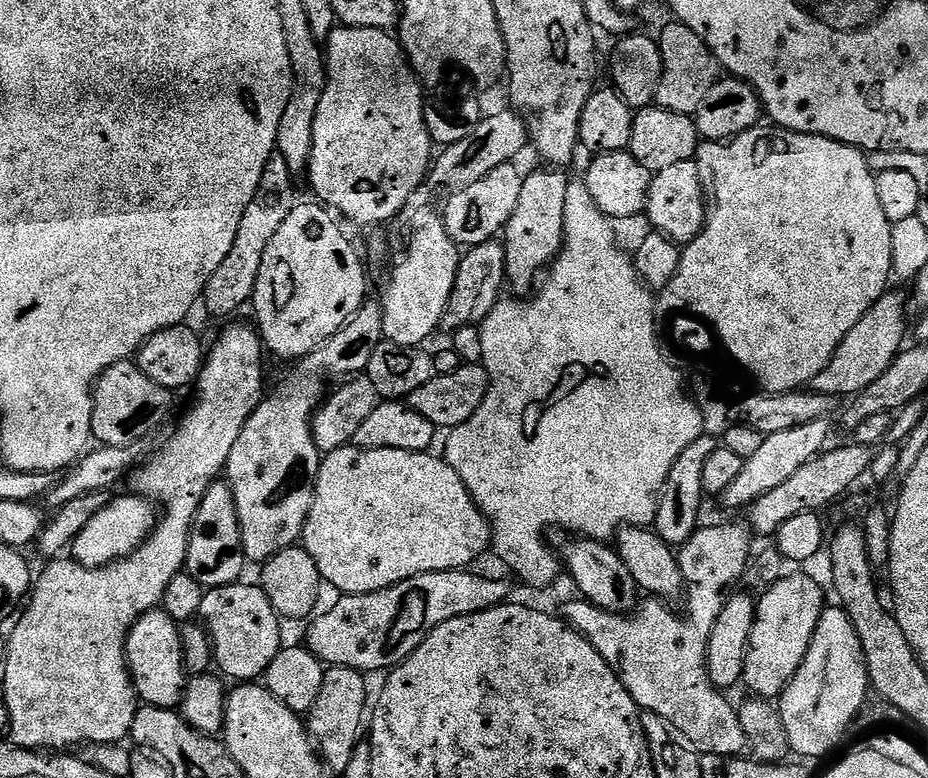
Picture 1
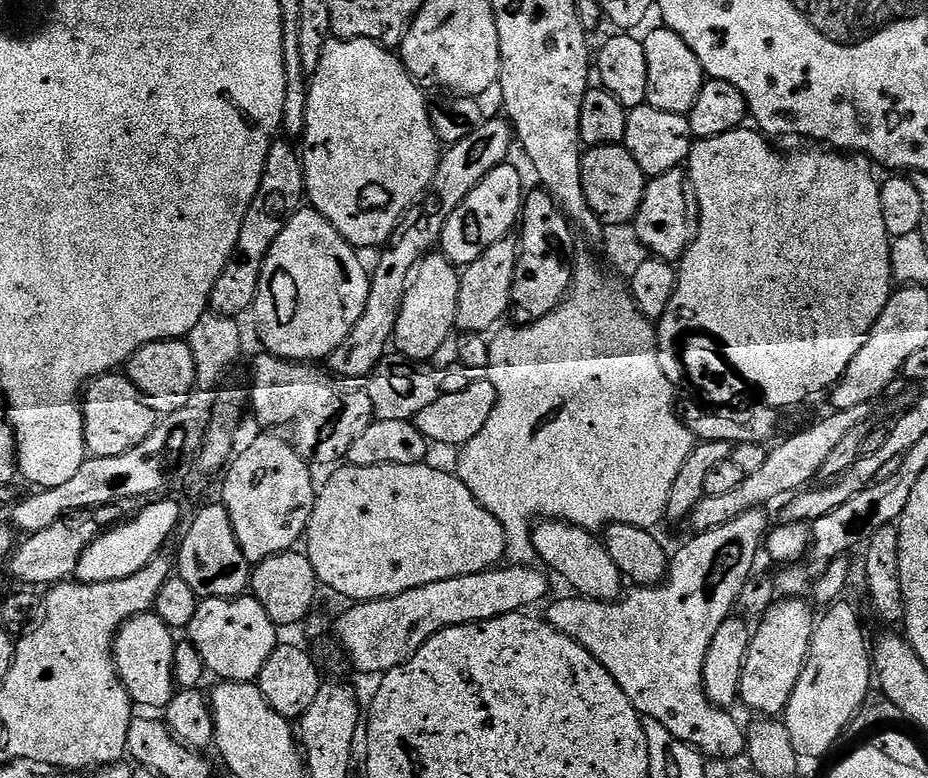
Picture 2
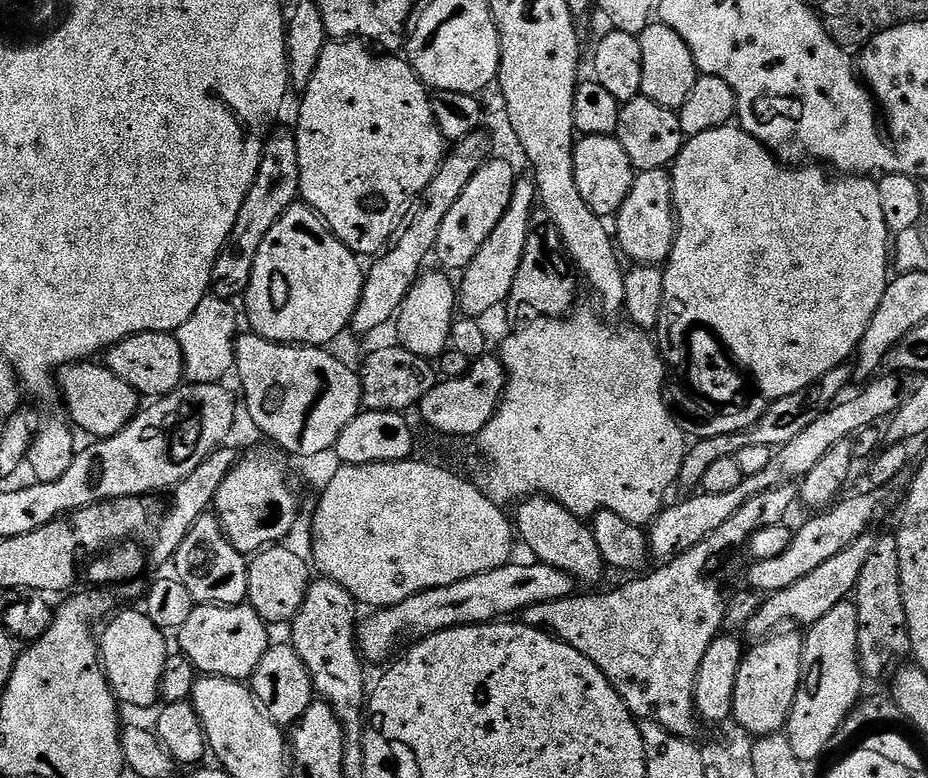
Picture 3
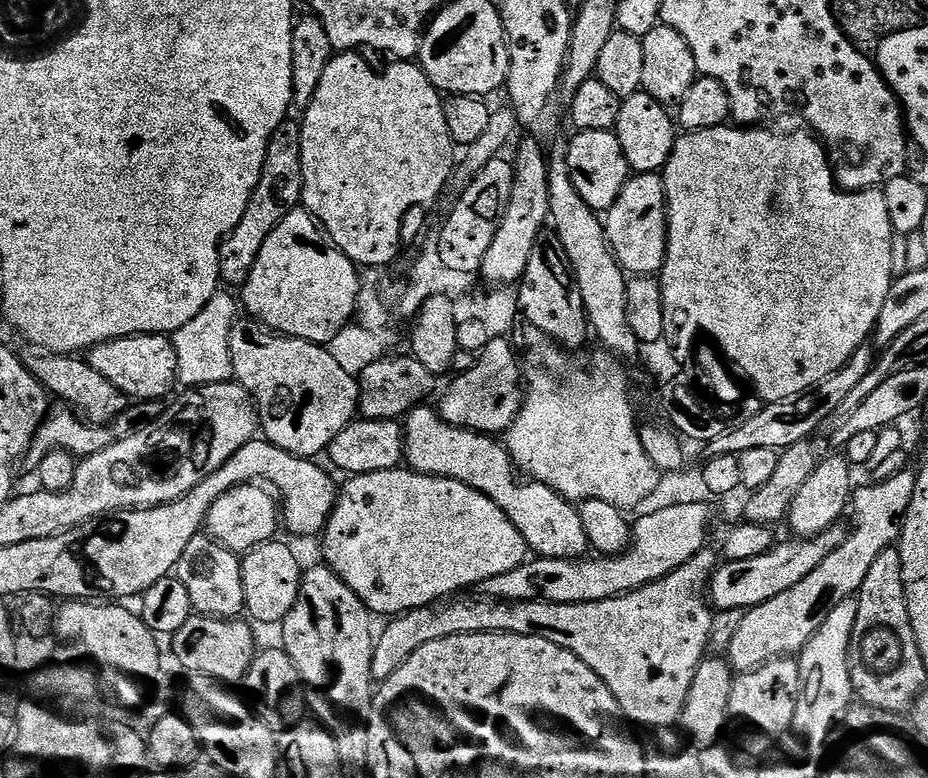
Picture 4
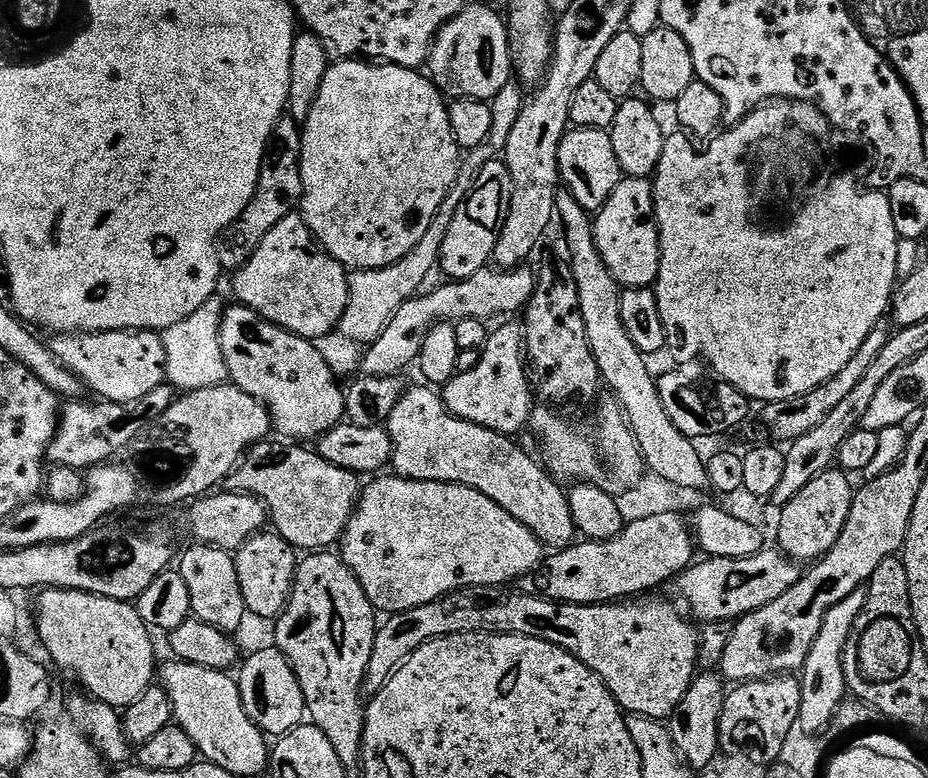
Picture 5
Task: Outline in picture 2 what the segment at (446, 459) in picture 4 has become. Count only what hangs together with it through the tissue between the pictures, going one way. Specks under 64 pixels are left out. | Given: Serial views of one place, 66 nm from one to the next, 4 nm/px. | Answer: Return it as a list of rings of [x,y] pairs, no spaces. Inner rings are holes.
[[[544,518],[533,527],[531,551],[535,555],[537,552],[545,564],[543,567],[553,568],[576,591],[573,593],[577,597],[605,602],[619,601],[622,595],[620,587],[626,584],[625,577],[620,575],[618,566],[614,566],[614,558],[610,558],[603,543],[592,536],[595,535],[589,529],[565,524],[562,520]]]

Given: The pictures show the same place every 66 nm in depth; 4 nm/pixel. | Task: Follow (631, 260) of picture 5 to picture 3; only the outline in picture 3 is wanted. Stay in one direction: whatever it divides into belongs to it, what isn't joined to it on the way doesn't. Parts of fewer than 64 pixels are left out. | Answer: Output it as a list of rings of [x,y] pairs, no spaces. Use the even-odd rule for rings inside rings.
[[[668,168],[646,170],[632,183],[626,202],[614,217],[618,248],[636,264],[660,266],[667,261],[676,240],[676,209],[672,207],[672,174]],[[625,252],[625,253],[624,253]]]

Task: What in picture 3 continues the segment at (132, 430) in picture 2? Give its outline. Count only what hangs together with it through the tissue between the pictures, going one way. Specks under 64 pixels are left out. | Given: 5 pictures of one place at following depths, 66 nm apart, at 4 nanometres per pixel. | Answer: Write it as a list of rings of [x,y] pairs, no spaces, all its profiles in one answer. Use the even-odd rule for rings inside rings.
[[[81,362],[63,369],[58,376],[58,392],[64,395],[64,404],[72,415],[71,423],[86,435],[96,436],[92,438],[101,441],[118,436],[136,419],[142,408],[142,397],[103,363],[96,363],[100,362]]]

